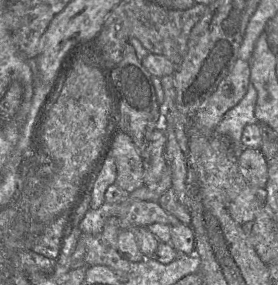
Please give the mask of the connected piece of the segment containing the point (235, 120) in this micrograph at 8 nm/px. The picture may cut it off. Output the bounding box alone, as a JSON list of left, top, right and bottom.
[214,83,257,156]

